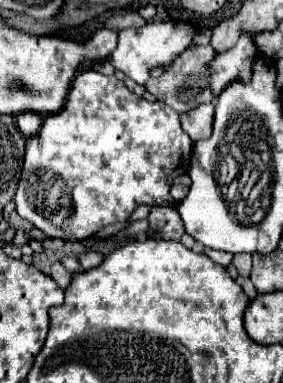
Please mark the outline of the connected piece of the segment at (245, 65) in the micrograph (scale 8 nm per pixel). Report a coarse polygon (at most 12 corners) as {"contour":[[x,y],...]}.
{"contour":[[248,32],[210,62],[212,92],[248,82],[256,46]]}

